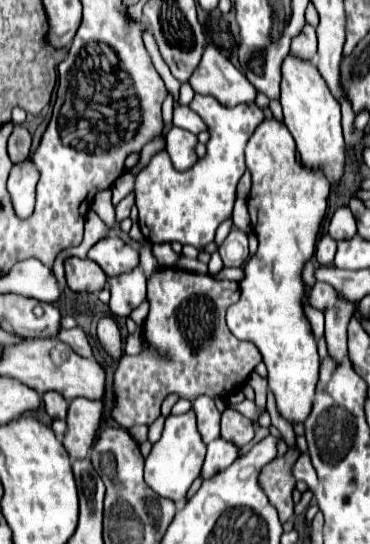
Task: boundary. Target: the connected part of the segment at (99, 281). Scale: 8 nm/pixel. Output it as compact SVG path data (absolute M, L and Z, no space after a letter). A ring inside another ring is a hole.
M71 257L65 261L65 277L71 291L85 291L85 293L99 293L105 287L107 275L105 271L93 263L91 259Z

